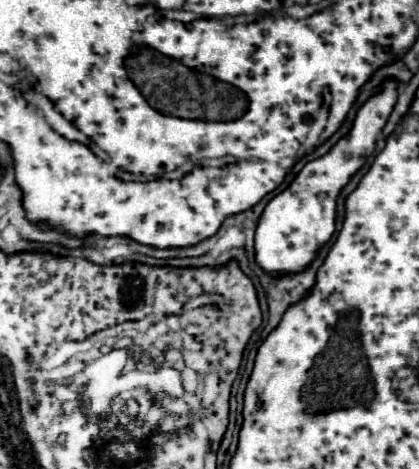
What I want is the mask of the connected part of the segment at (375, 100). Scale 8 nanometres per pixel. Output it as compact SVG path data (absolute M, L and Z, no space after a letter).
M394 80L386 82L384 90L372 96L356 114L354 126L350 134L330 150L330 154L320 160L308 162L302 172L294 178L294 182L274 196L264 208L258 228L256 228L256 264L268 272L270 276L284 276L288 272L302 272L312 264L318 250L332 238L336 226L336 200L342 188L350 182L350 178L366 164L366 158L376 148L376 136L384 128L394 104L396 104L396 88Z

